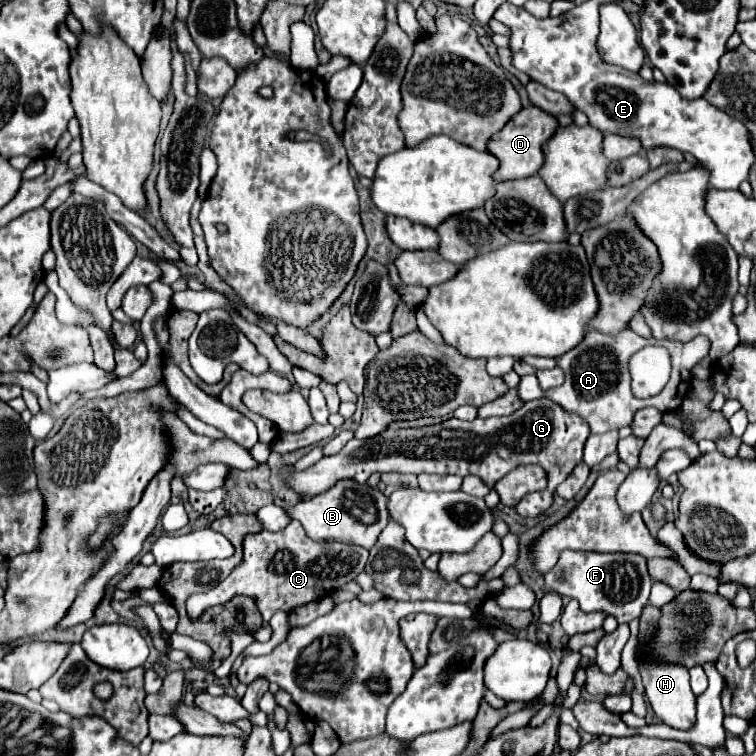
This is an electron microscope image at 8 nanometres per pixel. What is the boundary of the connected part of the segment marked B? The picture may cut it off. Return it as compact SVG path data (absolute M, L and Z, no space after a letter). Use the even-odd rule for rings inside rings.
M341 480L327 492L313 496L309 502L299 502L295 508L287 508L289 516L299 520L305 532L313 540L337 540L343 544L357 544L367 550L373 548L381 530L387 526L387 498L381 490L369 488L367 484L357 484L353 480ZM361 520L375 520L373 524L363 524Z

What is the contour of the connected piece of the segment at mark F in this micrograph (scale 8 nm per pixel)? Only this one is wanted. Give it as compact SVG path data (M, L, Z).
M561 552L557 564L545 572L545 586L561 596L577 598L581 610L595 612L605 610L613 614L619 624L631 622L641 614L641 608L649 600L651 578L647 572L647 560L637 554L599 554L599 552Z

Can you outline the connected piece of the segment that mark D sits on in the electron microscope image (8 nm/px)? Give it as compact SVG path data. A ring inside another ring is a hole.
M527 106L523 108L517 116L513 116L513 120L509 120L509 124L505 124L505 128L501 132L497 132L491 140L489 140L489 152L493 152L493 156L499 158L501 166L495 174L495 180L513 180L513 178L527 178L539 172L539 168L543 166L543 144L553 136L553 132L559 128L559 122L555 116L543 112L537 106Z

